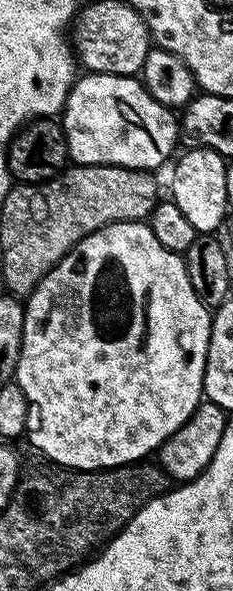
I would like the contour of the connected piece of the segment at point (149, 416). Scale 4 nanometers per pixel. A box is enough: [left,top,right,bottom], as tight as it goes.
[16,221,212,470]

